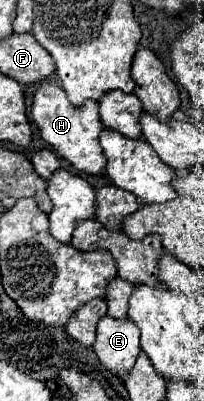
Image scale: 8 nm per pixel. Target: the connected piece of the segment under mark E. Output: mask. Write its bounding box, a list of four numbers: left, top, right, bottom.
[93,315,141,377]

